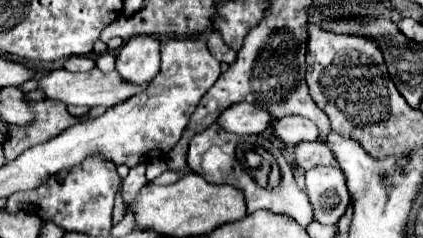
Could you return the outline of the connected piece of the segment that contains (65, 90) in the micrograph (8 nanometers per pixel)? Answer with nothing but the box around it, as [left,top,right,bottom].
[38,68,146,108]

